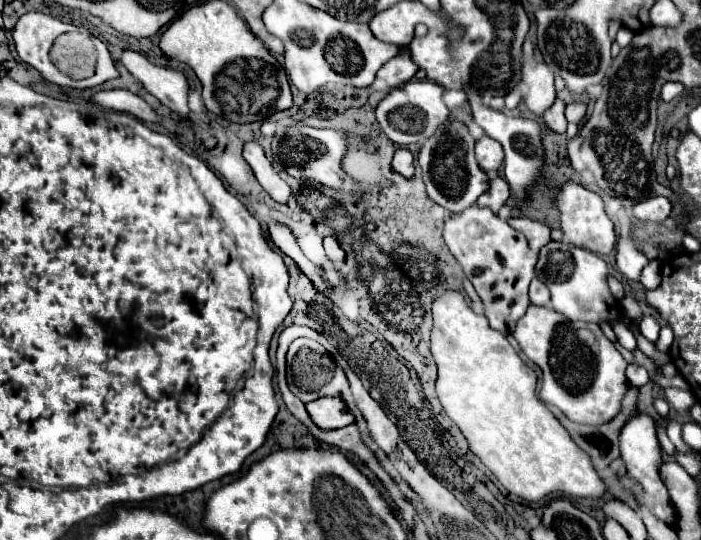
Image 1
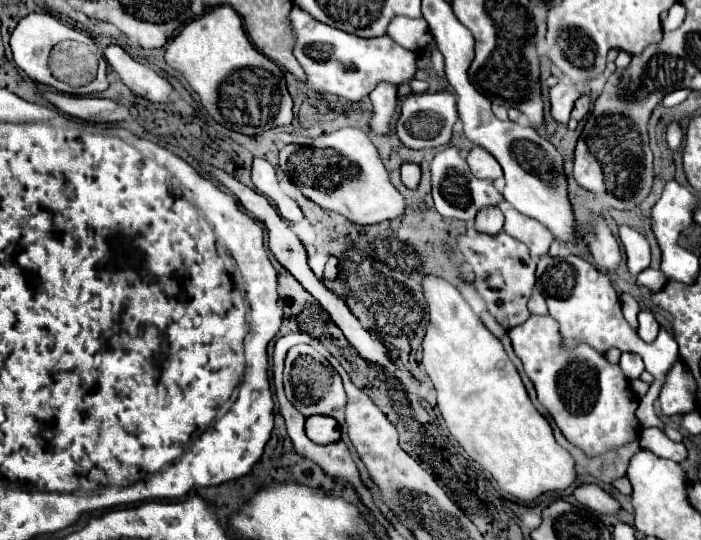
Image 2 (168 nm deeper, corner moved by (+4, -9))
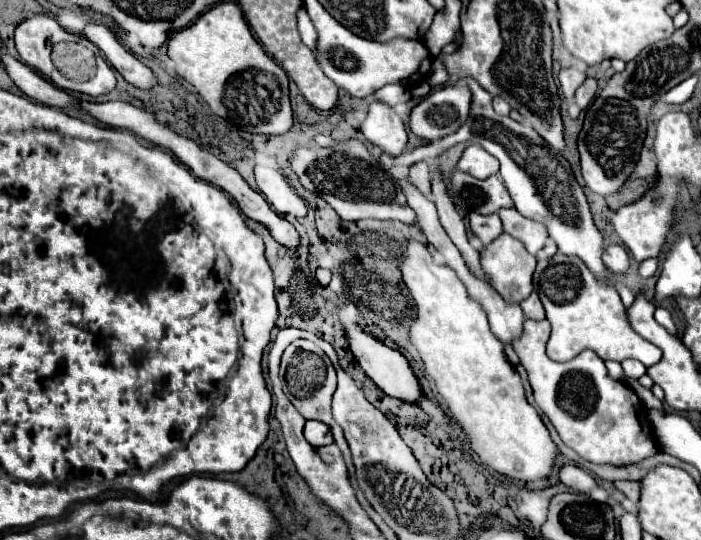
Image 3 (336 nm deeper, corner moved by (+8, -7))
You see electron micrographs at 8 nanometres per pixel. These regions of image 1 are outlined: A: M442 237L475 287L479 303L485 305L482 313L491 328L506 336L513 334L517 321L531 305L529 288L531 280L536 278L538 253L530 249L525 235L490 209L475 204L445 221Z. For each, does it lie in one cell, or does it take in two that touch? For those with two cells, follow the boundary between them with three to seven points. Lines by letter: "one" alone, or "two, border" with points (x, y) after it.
A: one

